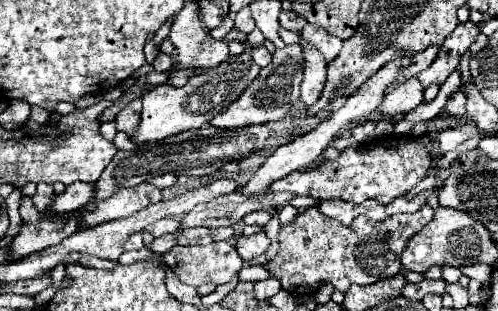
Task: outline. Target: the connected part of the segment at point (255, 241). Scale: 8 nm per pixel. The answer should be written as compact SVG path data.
M264 231L254 233L250 237L242 235L242 237L236 239L236 249L238 249L238 253L240 253L240 257L244 261L250 261L250 259L266 253L268 247L270 247L270 239L268 239L268 235Z

